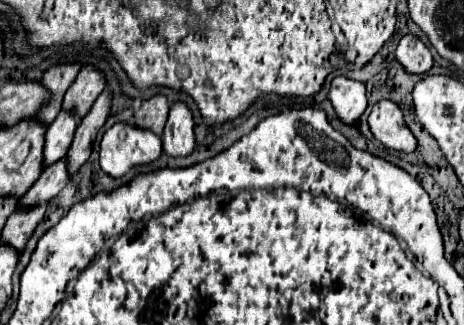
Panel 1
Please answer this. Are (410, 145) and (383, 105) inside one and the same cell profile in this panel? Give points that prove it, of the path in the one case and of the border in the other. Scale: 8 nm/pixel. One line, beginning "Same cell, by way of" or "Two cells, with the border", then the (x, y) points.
Same cell, by way of (408, 144)

